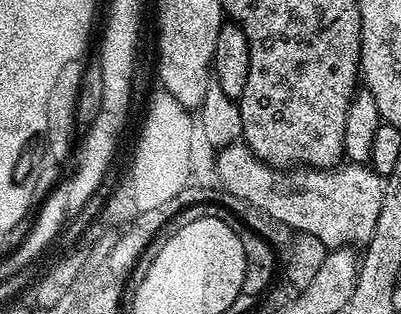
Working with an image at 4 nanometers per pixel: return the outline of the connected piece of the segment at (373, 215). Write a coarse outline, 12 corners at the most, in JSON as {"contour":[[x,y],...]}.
{"contour":[[219,149],[223,191],[330,250],[367,245],[384,180],[368,164],[285,170]]}

